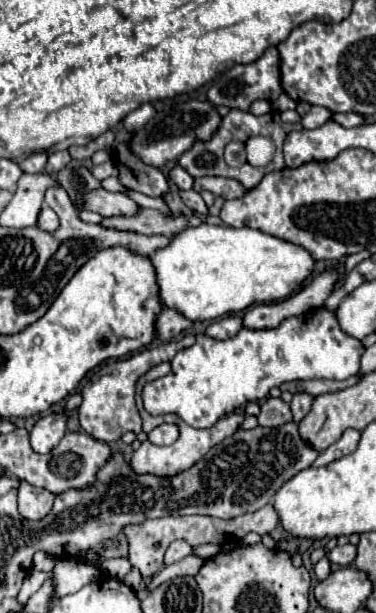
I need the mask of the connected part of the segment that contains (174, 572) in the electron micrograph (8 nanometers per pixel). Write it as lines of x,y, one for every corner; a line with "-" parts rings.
190,554
188,558
184,558
184,560
176,562
176,564
164,566
160,572
156,572
156,574
148,580
146,590
150,592
150,590
158,588
160,584
164,584
166,580
172,580
172,578
178,578
178,576
196,576
202,564
204,564
204,560
202,560
202,558
196,558
196,556
192,556
192,554

